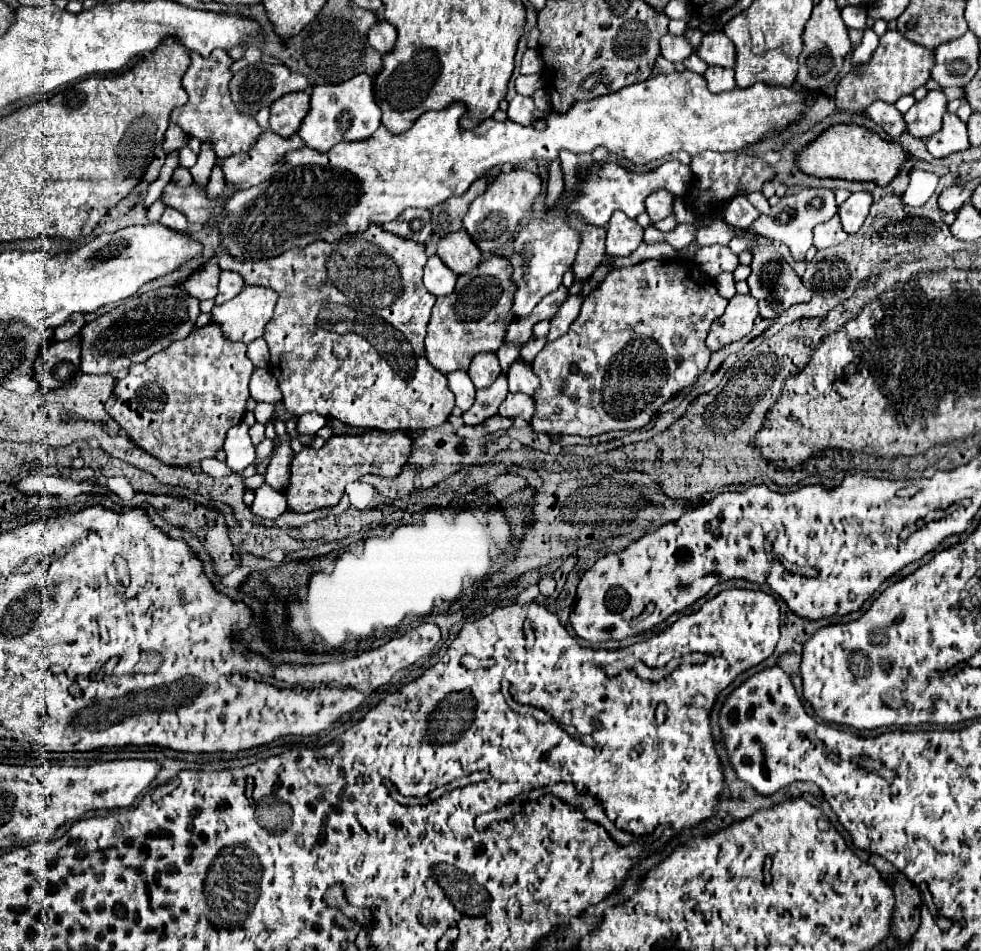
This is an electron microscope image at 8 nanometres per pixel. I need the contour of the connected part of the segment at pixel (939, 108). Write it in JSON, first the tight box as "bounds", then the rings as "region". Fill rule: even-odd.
{"bounds":[903,89,947,139],"region":[[[941,89],[929,91],[921,101],[915,101],[915,105],[907,113],[903,113],[907,133],[921,139],[931,137],[935,129],[939,129],[941,125],[945,105],[947,105],[947,97]]]}

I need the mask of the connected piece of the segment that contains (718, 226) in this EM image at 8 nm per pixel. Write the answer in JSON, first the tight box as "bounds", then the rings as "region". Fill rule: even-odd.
{"bounds":[695,217,735,247],"region":[[[713,217],[705,227],[701,227],[697,231],[695,237],[695,245],[697,247],[705,247],[705,245],[729,245],[729,241],[735,237],[733,227],[723,219],[723,217]]]}

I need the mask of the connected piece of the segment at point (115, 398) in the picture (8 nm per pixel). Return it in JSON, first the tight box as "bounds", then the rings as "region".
{"bounds":[105,325,255,465],"region":[[[205,325],[189,337],[171,343],[161,353],[155,353],[149,361],[133,365],[133,369],[129,369],[129,373],[115,383],[113,393],[105,403],[105,411],[119,423],[121,431],[125,431],[137,447],[161,463],[197,465],[207,457],[215,457],[217,449],[223,447],[227,431],[243,421],[247,411],[245,403],[249,397],[249,379],[255,369],[245,351],[245,343],[225,341],[217,325]]]}

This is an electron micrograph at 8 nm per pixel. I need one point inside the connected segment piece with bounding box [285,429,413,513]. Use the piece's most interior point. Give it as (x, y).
(318, 476)

